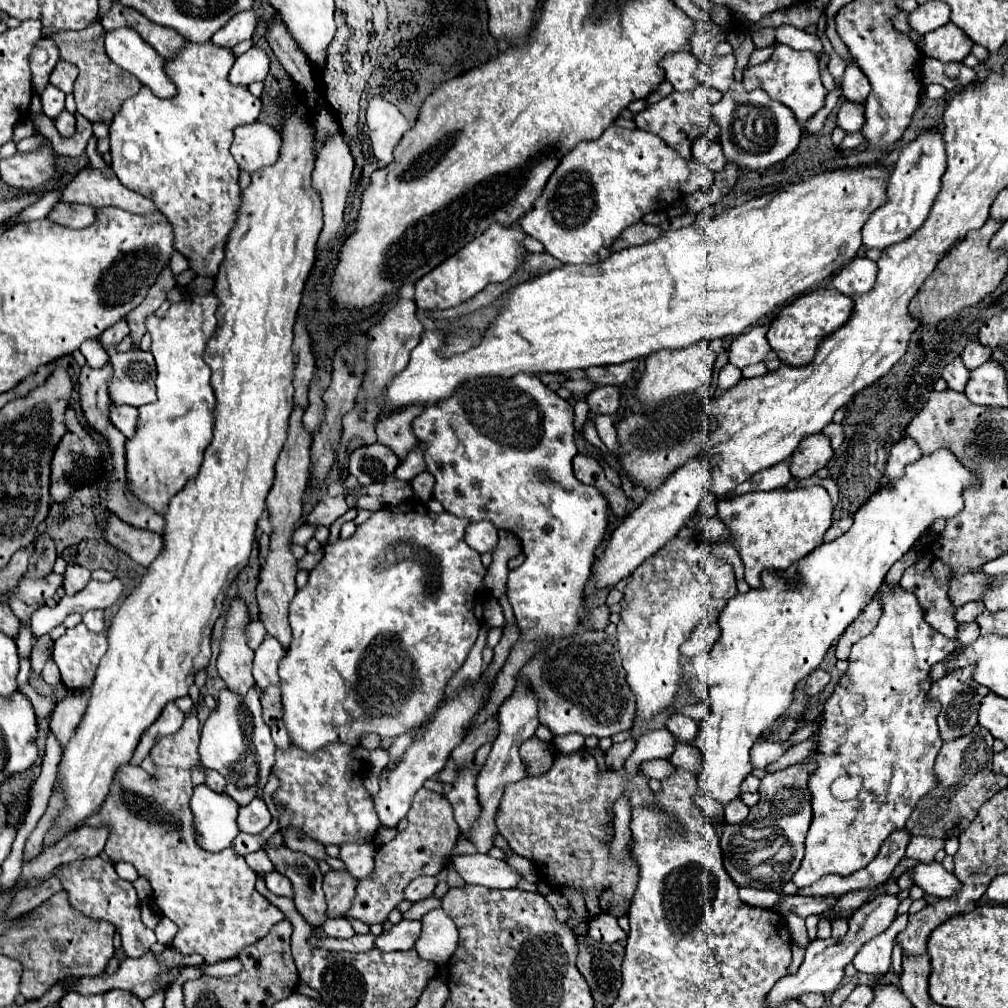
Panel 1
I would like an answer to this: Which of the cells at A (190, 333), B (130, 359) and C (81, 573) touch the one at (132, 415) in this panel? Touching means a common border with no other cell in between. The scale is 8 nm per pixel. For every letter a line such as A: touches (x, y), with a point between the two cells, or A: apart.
A: touches (136, 425)
B: touches (125, 404)
C: apart

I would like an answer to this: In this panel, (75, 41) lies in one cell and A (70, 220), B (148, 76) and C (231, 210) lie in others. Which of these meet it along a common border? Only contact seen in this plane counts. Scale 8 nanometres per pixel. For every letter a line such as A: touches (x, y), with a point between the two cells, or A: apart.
A: apart
B: touches (118, 64)
C: touches (124, 100)

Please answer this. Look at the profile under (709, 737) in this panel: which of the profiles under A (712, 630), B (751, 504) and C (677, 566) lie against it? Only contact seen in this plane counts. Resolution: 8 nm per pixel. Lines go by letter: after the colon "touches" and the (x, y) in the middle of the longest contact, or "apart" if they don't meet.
A: touches (716, 641)
B: touches (784, 569)
C: touches (725, 606)

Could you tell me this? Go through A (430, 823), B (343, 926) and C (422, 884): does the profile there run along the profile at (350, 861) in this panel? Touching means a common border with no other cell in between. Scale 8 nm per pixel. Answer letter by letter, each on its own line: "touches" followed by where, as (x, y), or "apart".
A: touches (373, 867)
B: apart
C: apart

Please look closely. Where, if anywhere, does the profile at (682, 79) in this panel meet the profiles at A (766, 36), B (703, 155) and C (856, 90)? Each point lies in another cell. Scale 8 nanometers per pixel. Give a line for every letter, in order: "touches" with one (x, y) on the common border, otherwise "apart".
A: apart
B: apart
C: apart

